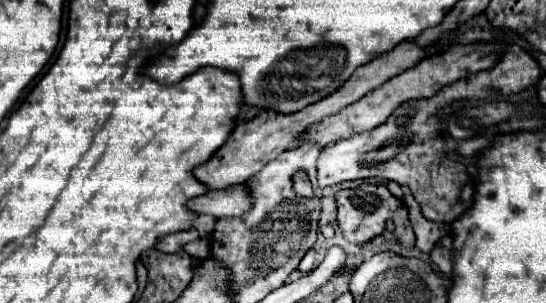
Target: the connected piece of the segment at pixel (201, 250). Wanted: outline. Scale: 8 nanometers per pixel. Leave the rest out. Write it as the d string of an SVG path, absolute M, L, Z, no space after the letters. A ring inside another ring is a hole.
M194 240L194 242L188 242L184 246L184 250L194 256L194 258L200 258L200 260L206 260L210 256L210 246L206 240Z

